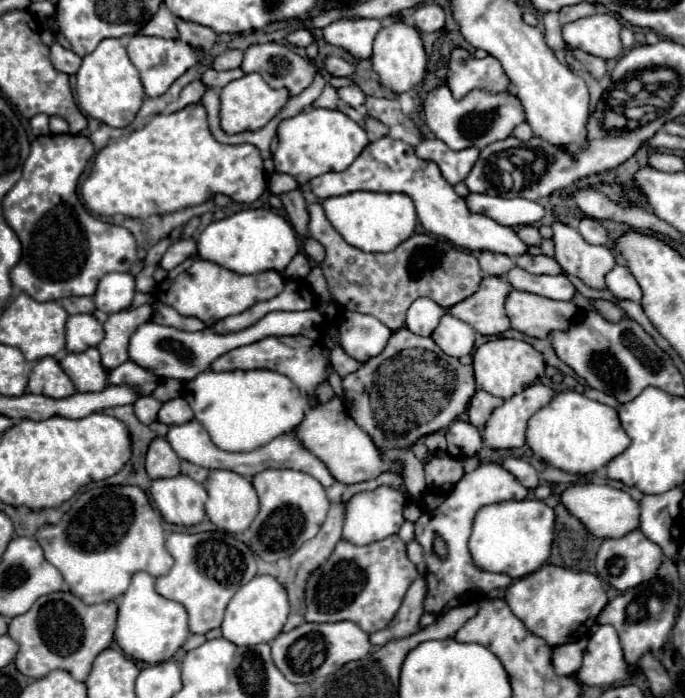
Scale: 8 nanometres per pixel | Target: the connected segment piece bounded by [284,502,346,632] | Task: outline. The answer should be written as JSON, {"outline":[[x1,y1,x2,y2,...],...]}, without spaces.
{"outline":[[332,502,330,504,330,512,328,512,328,518,326,522,322,524,320,532,308,540,300,550,296,550,292,556,290,556,290,574,286,578,286,592,288,592,288,598,290,598,290,616,288,616,288,622,284,626,284,632,290,632,294,630,296,626,300,626,304,622,304,584,308,580,308,574,312,574,312,570,316,566,320,566,320,562,326,562,328,554,332,554,336,542,342,538,342,526,344,526,344,516,346,516,346,502]]}

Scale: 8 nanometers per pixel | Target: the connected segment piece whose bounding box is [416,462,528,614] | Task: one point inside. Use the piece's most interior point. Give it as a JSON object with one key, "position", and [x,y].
{"position":[454,578]}

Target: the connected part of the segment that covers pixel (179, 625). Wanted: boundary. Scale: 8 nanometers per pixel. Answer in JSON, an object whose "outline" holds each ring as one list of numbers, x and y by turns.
{"outline":[[136,572,132,576,130,588,122,594,118,602,114,640,122,648,122,652,140,662,160,664,170,660,178,652,178,648,186,642,188,634,190,630,184,606,160,596,154,590,154,576,150,576,148,572]]}

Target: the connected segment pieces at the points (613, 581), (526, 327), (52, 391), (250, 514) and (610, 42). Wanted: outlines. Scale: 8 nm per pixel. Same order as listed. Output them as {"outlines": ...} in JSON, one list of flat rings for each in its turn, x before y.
{"outlines":[[[632,530,622,538,608,538,602,542,602,546,598,548,598,554,596,554,596,572,606,584,610,584,612,588,622,592,622,590,634,588,640,582,646,582,648,578,652,578,652,574,656,574,660,562,662,562,660,546,656,546,654,542,644,538,644,534,640,534,640,530]],[[512,290,506,298,506,314,514,330,542,338,552,330,570,326,578,314,578,306,574,302,558,302,538,294]],[[42,358,34,364,30,378,28,378,28,392,30,394,44,394,50,398,66,398,76,392,72,380,64,374,56,358]],[[212,470,208,480,204,482,204,488,208,492,208,500,206,500,206,516,210,518,210,522,214,522,218,528,222,528,224,532,236,534,236,532,244,532,252,520,258,514,258,496,252,488,252,482,232,470]],[[594,14,606,18,580,18,562,28,562,36,570,48,584,50,592,56,612,60,622,52,622,42,618,42,620,30,618,20,612,14]]]}

